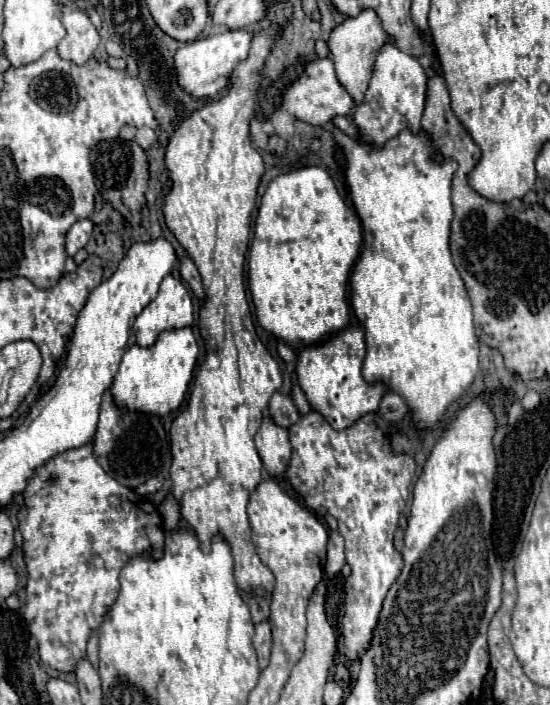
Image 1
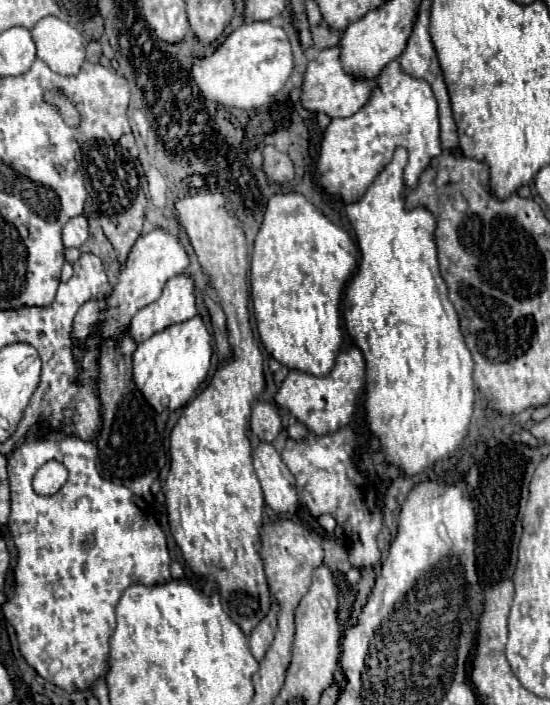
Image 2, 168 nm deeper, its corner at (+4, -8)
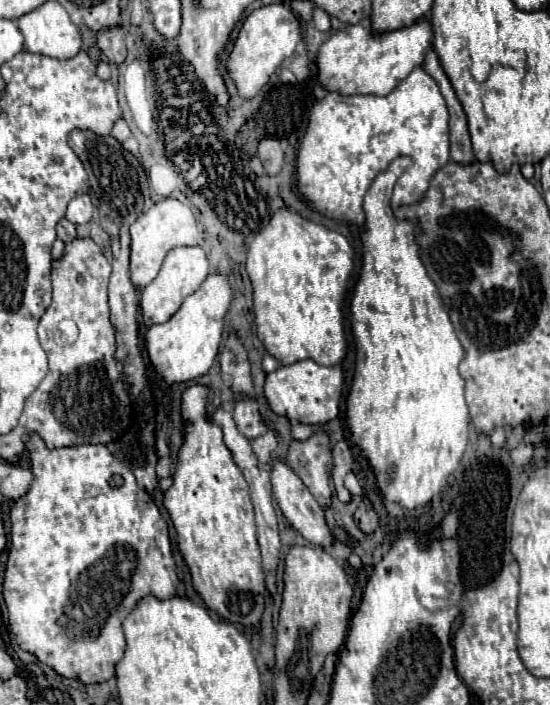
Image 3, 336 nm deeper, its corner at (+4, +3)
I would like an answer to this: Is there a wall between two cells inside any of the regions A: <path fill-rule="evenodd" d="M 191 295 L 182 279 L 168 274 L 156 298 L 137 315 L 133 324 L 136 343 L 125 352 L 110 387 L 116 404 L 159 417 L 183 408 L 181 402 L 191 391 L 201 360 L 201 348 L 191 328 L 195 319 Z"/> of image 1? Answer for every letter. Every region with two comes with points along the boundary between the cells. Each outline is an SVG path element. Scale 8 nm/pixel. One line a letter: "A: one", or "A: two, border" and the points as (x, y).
A: two, border (190, 326), (167, 328), (150, 344), (145, 346), (135, 343)

